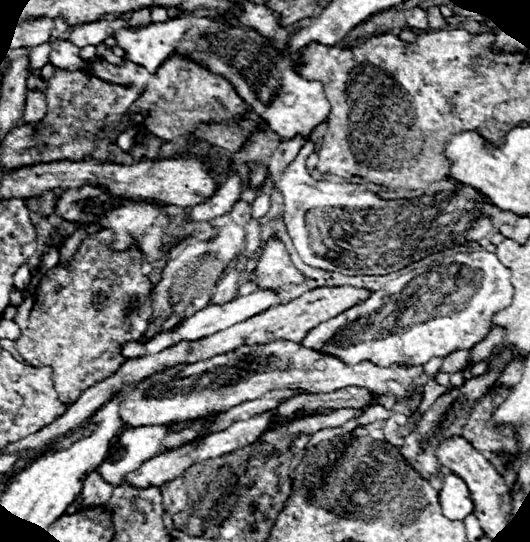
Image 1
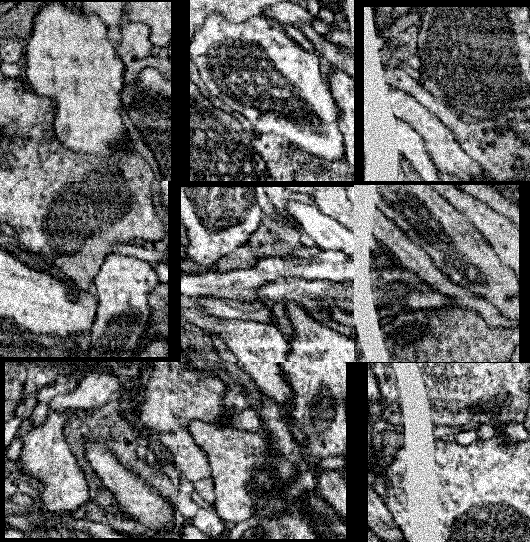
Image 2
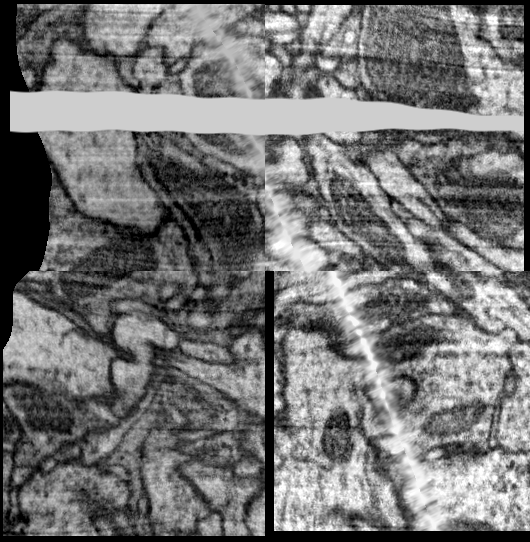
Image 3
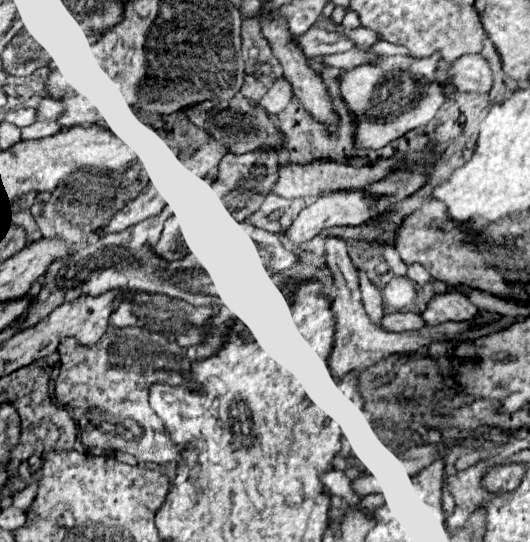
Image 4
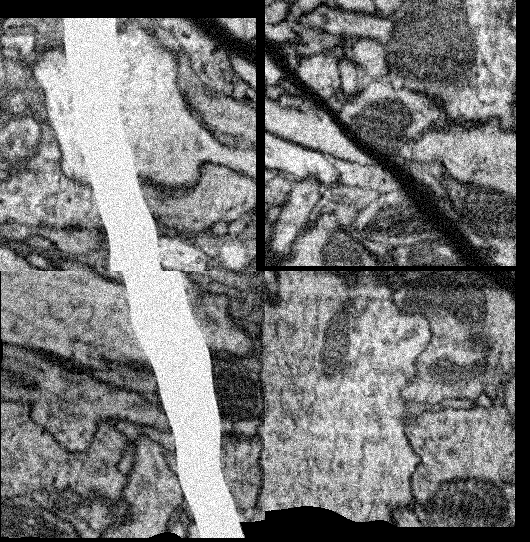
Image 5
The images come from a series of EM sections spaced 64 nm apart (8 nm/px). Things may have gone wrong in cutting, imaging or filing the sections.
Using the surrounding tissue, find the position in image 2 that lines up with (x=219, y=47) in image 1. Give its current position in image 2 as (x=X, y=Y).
(x=132, y=382)

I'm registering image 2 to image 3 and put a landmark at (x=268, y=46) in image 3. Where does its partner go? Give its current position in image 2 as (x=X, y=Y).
(x=306, y=44)

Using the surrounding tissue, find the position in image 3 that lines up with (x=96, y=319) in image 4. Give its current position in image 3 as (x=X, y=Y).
(x=482, y=311)

